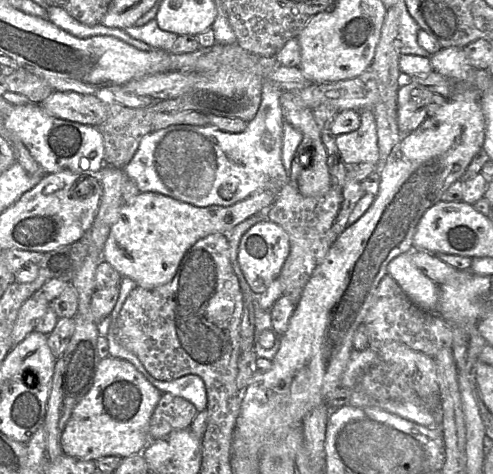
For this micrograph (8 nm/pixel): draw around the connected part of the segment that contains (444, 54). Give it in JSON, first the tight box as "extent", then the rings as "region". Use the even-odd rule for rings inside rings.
{"extent":[429,47,473,80],"region":[[[463,47],[442,48],[429,59],[434,72],[458,80],[467,78],[473,69]]]}

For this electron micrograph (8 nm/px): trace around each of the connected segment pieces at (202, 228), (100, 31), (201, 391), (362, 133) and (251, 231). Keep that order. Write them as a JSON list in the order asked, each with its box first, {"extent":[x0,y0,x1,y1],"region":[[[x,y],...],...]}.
[{"extent":[102,190,274,288],"region":[[[262,190],[232,206],[197,207],[160,193],[139,192],[132,202],[122,205],[118,219],[112,225],[104,245],[102,259],[108,262],[122,277],[131,278],[137,286],[153,288],[166,284],[175,276],[185,253],[198,240],[213,233],[227,234],[244,220],[265,212],[274,200],[273,192]]]},{"extent":[46,7,153,51],"region":[[[47,7],[46,10],[48,14],[47,19],[50,22],[78,38],[111,36],[137,48],[138,50],[150,51],[153,49],[147,43],[131,37],[123,29],[107,27],[102,23],[96,25],[83,24],[70,16],[65,10],[58,7]]]},{"extent":[151,374,207,411],"region":[[[186,374],[170,381],[151,382],[161,393],[170,393],[191,402],[196,409],[203,411],[207,406],[207,392],[204,381],[195,374]]]},{"extent":[335,109,379,165],"region":[[[371,109],[359,110],[360,126],[357,130],[335,136],[335,142],[346,165],[355,163],[379,164],[378,135],[376,119]]]},{"extent":[238,219,290,294],"region":[[[266,219],[249,228],[242,236],[238,249],[238,262],[251,289],[261,294],[279,277],[290,254],[288,233],[278,224]]]}]

